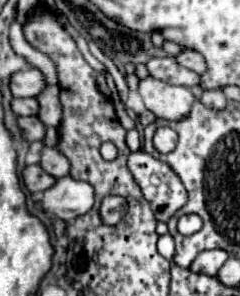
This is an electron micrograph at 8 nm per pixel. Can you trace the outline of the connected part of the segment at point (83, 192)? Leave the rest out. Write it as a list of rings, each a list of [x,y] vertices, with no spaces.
[[[73,177],[57,179],[55,185],[47,189],[41,199],[41,207],[63,221],[71,221],[79,215],[85,215],[93,207],[93,203],[93,185],[89,185],[87,181],[77,181]]]

